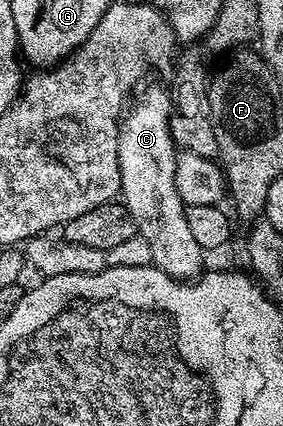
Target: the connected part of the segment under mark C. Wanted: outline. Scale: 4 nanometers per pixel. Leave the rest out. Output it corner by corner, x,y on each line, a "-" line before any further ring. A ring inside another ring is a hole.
151,86
137,98
130,103
119,123
121,202
129,216
133,216
138,237
147,241
150,261
154,266
165,271
170,278
195,280
204,269
205,251
199,247
197,240
193,240
187,207
177,192
177,147
170,132
171,98
163,86

